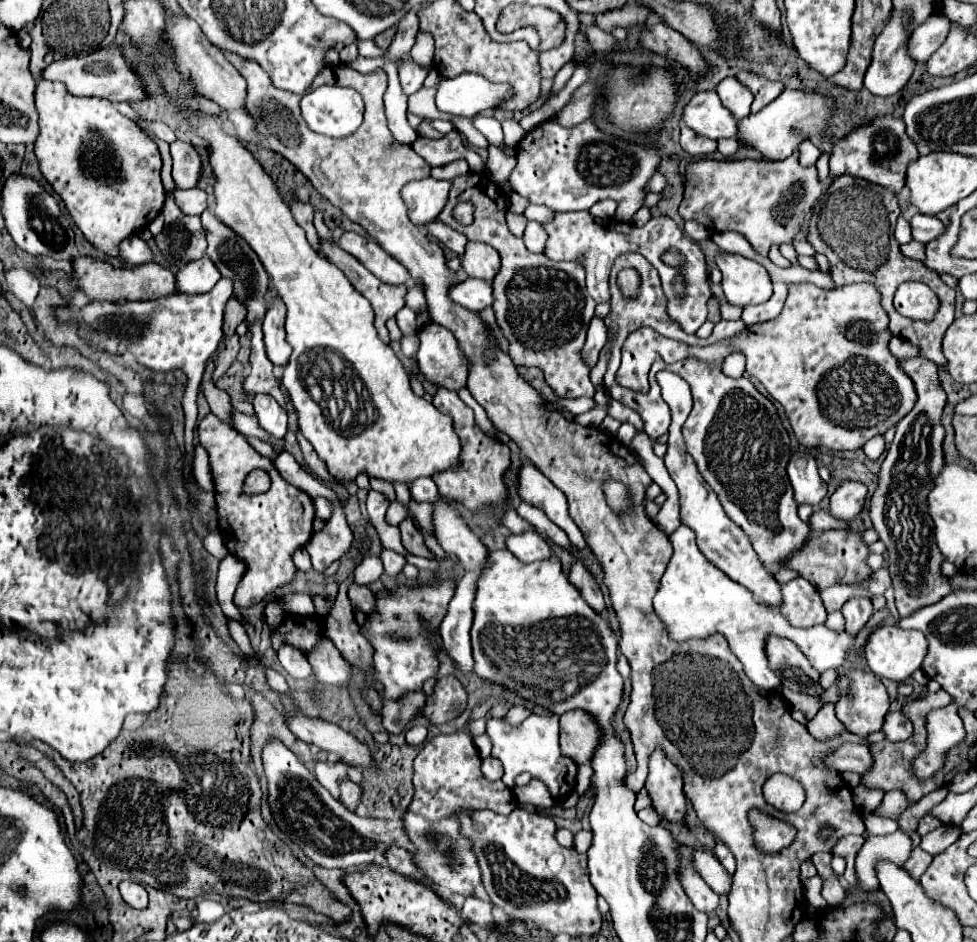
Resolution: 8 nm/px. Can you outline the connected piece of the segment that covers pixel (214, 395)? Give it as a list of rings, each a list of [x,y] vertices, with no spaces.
[[[210,358],[206,362],[206,370],[204,370],[204,376],[202,376],[202,382],[200,382],[200,390],[202,390],[204,398],[208,400],[212,414],[216,414],[222,422],[230,422],[230,410],[232,410],[230,397],[226,392],[216,388],[214,382],[212,382],[214,364],[216,364],[214,358]]]

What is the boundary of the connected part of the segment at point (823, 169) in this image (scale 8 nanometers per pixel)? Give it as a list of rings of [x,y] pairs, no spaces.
[[[822,153],[815,164],[818,172],[818,177],[822,182],[822,184],[827,184],[828,182],[829,159],[830,159],[830,156],[827,153]]]

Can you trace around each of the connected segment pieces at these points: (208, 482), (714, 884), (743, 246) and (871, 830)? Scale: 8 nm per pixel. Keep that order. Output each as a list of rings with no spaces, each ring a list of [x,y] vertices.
[[[201,446],[195,447],[195,457],[193,461],[193,474],[197,483],[208,491],[214,490],[214,481],[209,465],[209,456],[207,451]]]
[[[694,852],[694,868],[698,874],[708,882],[708,886],[718,894],[718,896],[728,896],[732,890],[732,876],[728,870],[720,864],[720,860],[714,854],[706,852]]]
[[[716,232],[712,234],[712,240],[718,244],[718,248],[722,252],[734,252],[734,254],[742,254],[746,258],[752,258],[758,262],[758,252],[750,246],[750,242],[742,236],[742,234],[736,234],[736,232]]]
[[[864,812],[860,818],[862,818],[868,834],[890,834],[890,832],[898,830],[898,824],[890,818],[882,818],[882,816],[876,816],[870,812]]]

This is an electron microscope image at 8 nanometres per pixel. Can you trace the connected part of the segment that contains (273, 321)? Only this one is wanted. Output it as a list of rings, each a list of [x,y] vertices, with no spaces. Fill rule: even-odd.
[[[270,302],[270,308],[264,316],[262,330],[264,330],[264,344],[268,358],[274,366],[286,366],[286,360],[290,358],[290,344],[286,344],[286,332],[284,332],[284,318],[286,308],[282,302]]]

